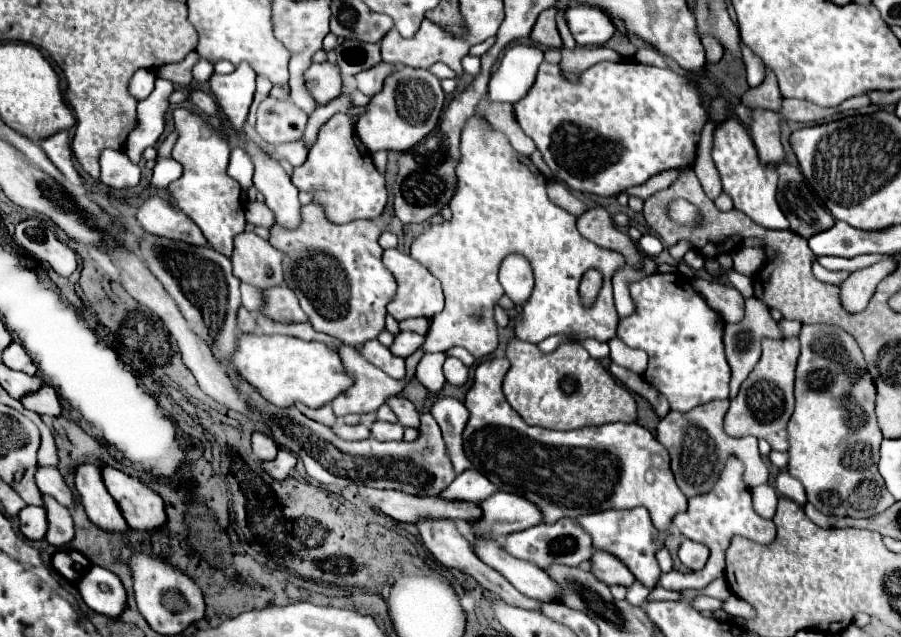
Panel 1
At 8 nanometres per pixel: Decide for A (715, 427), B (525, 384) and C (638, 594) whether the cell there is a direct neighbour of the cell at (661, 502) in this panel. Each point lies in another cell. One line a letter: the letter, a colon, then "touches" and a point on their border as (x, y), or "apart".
A: touches (670, 466)
B: touches (545, 427)
C: apart

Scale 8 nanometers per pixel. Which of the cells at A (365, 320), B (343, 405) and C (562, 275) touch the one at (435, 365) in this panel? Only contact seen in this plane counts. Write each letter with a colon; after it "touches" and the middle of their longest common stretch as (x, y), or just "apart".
A: apart
B: touches (418, 363)
C: touches (435, 352)

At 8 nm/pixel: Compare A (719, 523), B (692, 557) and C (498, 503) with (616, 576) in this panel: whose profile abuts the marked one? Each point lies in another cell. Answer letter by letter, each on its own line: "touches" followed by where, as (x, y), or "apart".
A: apart
B: apart
C: apart

